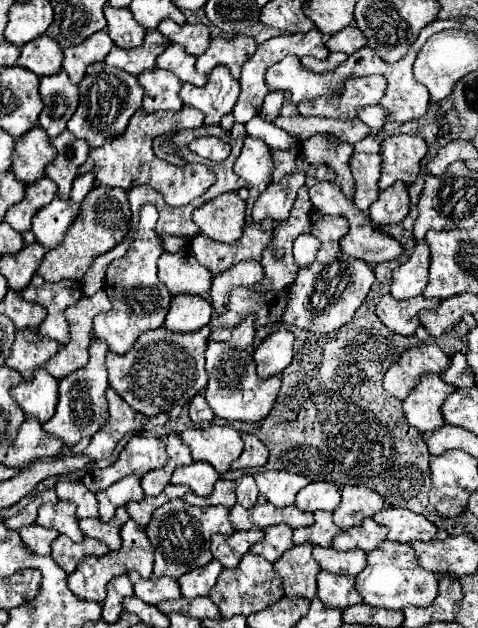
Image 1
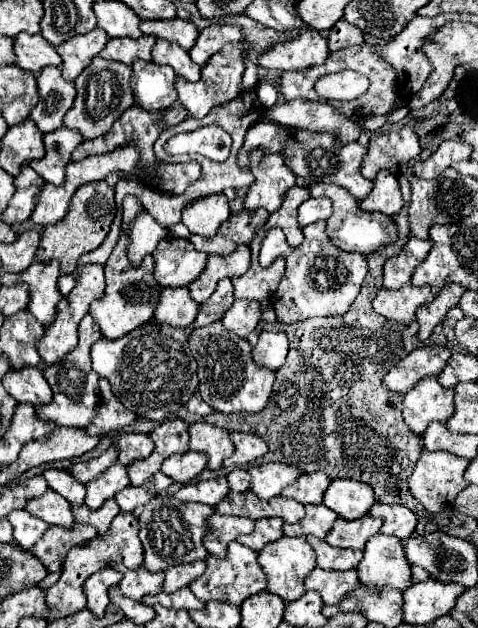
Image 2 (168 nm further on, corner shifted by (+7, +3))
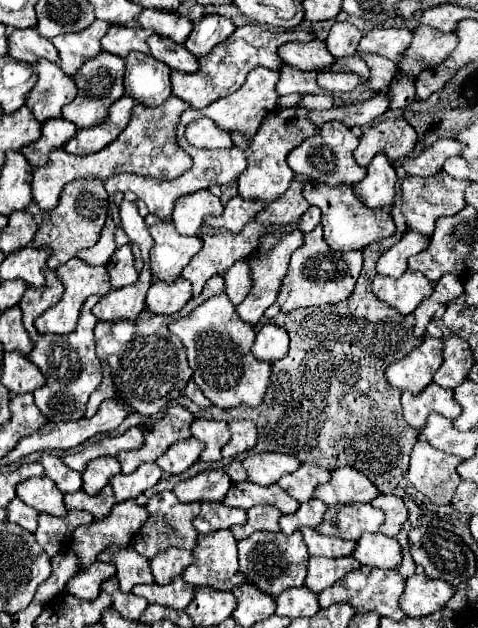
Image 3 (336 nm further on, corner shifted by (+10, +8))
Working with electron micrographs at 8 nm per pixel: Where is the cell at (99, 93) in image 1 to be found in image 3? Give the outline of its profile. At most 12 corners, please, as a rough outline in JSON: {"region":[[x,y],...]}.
{"region":[[86,60],[62,108],[78,128],[102,124],[124,96],[124,60]]}

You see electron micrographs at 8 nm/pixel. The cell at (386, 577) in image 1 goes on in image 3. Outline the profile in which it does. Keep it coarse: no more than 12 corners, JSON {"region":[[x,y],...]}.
{"region":[[364,532],[352,556],[364,566],[394,570],[400,544]]}

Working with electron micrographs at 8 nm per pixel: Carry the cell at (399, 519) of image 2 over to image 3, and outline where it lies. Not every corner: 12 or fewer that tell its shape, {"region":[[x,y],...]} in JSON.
{"region":[[380,494],[370,504],[386,514],[380,532],[394,538],[408,520],[404,500]]}

